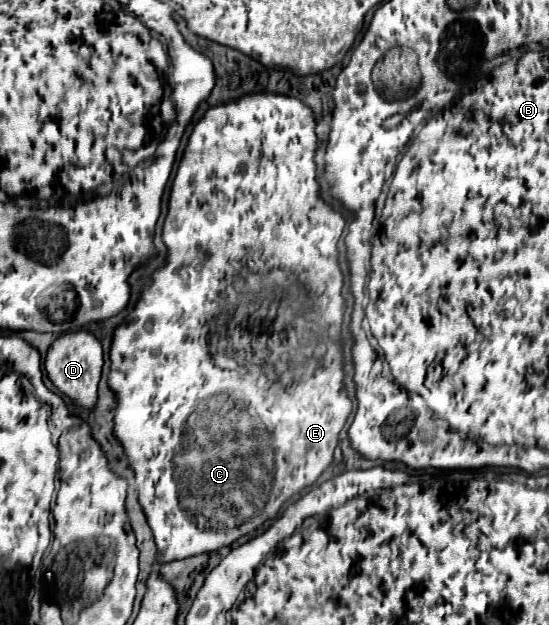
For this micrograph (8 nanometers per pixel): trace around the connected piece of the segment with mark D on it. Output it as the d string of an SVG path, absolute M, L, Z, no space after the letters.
M75 329L61 333L47 351L45 359L45 369L49 381L63 393L67 395L77 407L83 409L93 409L97 403L97 383L101 377L101 367L103 367L103 349L101 343L85 329Z

